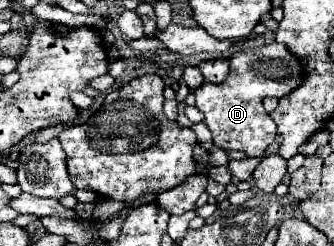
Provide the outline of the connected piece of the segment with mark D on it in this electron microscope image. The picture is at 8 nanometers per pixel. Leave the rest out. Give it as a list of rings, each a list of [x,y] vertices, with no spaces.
[[[270,43],[256,49],[244,49],[230,57],[228,77],[214,85],[204,83],[194,91],[196,107],[204,113],[204,123],[212,131],[214,145],[220,149],[238,149],[248,157],[260,157],[266,147],[274,141],[274,119],[266,113],[262,101],[266,97],[284,97],[300,87],[304,77],[304,67],[300,59],[284,45]]]

